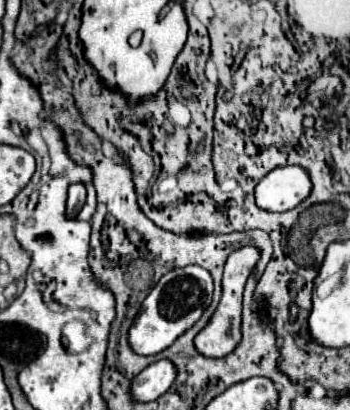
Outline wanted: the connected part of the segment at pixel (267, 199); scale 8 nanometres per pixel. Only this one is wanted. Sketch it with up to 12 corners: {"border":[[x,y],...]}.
{"border":[[282,166],[254,188],[258,208],[286,212],[308,198],[304,168]]}

